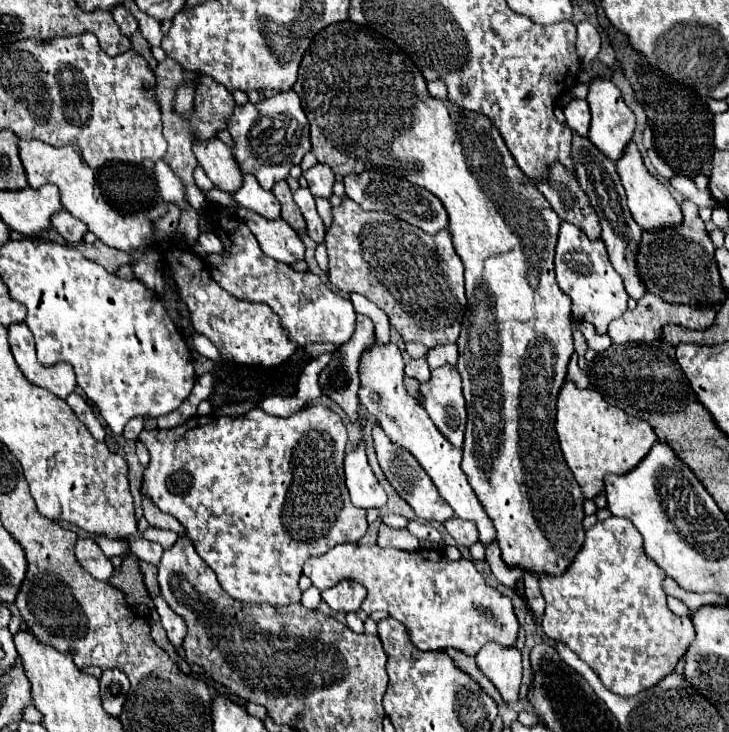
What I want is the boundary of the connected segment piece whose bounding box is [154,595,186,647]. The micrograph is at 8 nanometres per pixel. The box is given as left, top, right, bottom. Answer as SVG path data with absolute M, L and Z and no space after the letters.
M160 595L154 597L154 605L156 605L156 609L158 609L162 627L164 627L166 633L168 633L168 639L172 641L172 645L180 647L182 641L184 641L184 637L186 637L184 619L182 619L182 617L176 617L176 613L172 613L172 609L168 609L168 603L166 603Z

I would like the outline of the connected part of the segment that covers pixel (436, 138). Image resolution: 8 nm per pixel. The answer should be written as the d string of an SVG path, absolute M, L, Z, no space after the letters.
M348 21L342 23L334 23L324 27L320 33L314 35L308 51L302 57L300 69L298 69L298 81L294 83L292 91L298 93L298 97L302 99L302 109L308 117L310 123L310 141L312 141L312 153L314 157L324 163L330 165L332 171L336 175L360 175L364 171L380 171L380 173L392 173L396 177L408 179L410 183L428 189L430 193L434 193L446 207L448 217L450 217L450 225L448 231L452 235L454 241L454 249L458 253L458 257L462 259L466 271L466 297L468 297L468 307L462 319L462 331L458 337L458 373L462 377L462 391L464 391L464 399L466 399L466 413L468 413L468 423L466 423L466 437L464 437L464 459L462 459L462 471L466 473L476 497L480 499L482 507L486 509L486 513L490 515L490 519L494 521L496 527L496 541L502 549L502 559L508 565L518 565L520 569L526 571L534 571L534 573L564 573L568 569L568 565L572 563L572 559L576 557L576 553L582 547L584 541L584 527L582 527L582 519L584 519L584 495L580 491L580 485L576 483L572 471L568 469L560 445L558 445L558 437L554 431L554 415L556 415L556 397L558 391L564 383L566 377L566 365L570 361L570 355L574 353L574 341L572 341L572 313L570 313L570 301L566 297L566 293L562 289L558 289L558 281L554 277L554 247L556 247L556 237L558 237L558 227L560 227L560 217L550 209L548 201L544 199L544 195L536 189L534 181L528 181L528 177L524 177L524 173L520 173L520 167L516 165L512 153L508 153L508 147L504 145L504 139L500 137L500 131L492 125L492 121L480 113L464 113L464 109L452 105L452 101L448 99L436 99L428 93L426 89L426 81L424 75L420 73L420 69L416 69L416 65L412 65L412 59L398 49L398 45L386 37L382 37L380 33L372 31L366 25L358 25Z

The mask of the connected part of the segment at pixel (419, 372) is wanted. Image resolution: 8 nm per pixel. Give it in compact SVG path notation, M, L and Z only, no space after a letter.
M412 359L408 361L404 368L405 375L408 377L416 377L418 383L428 383L430 381L430 369L426 359Z

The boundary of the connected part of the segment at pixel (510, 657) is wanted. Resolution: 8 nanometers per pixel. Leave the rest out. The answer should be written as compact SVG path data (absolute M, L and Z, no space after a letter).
M488 641L488 645L478 651L476 663L496 685L506 703L518 699L522 681L522 653L516 647L504 649L504 645L496 645L496 641Z

